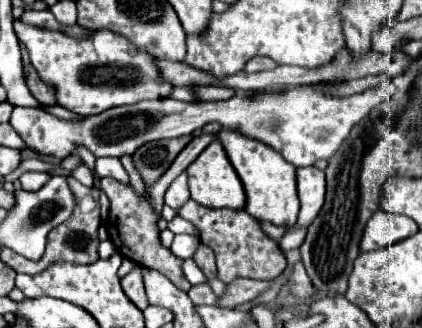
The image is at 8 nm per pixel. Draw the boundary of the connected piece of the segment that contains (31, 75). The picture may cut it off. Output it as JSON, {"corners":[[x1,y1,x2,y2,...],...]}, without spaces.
{"corners":[[33,67,25,69,25,79,27,79,29,91,33,93,33,97,35,97,41,105,49,107,49,105,55,105,55,103,57,103,57,101,53,99,53,87,51,87,51,85,45,85,45,83,37,77,37,73,35,73]]}

